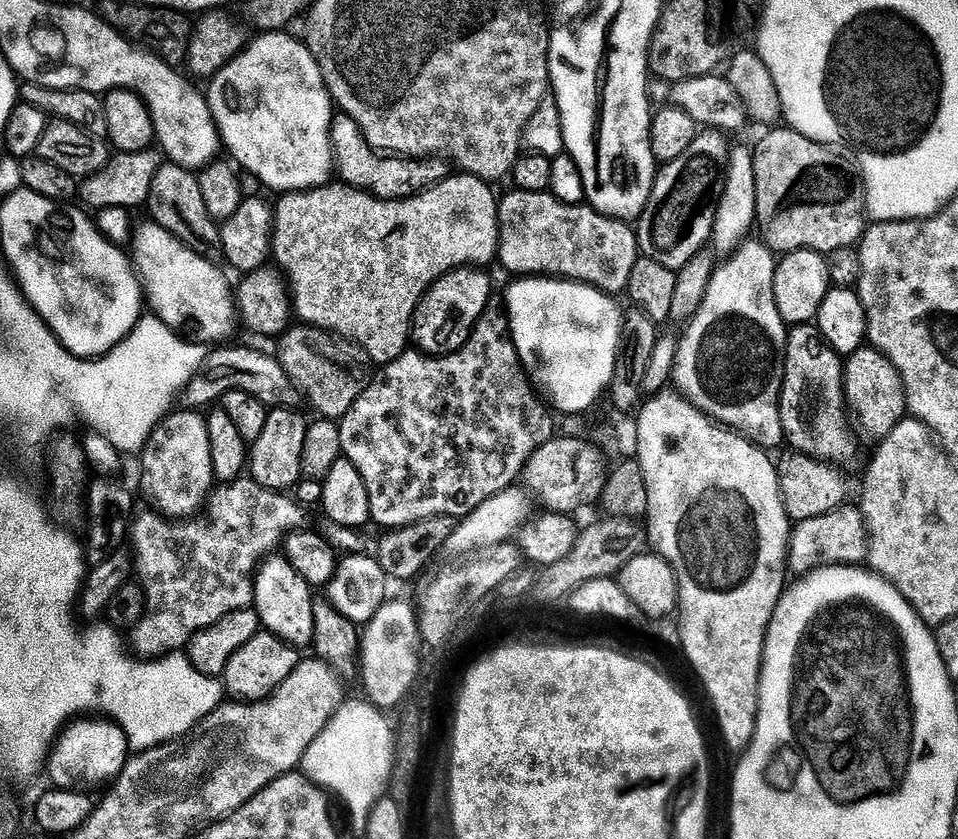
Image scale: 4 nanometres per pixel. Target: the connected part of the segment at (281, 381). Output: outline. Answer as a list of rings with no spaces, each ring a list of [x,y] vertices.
[[[220,348],[217,352],[209,351],[202,366],[184,384],[178,400],[185,409],[200,410],[203,404],[215,405],[230,390],[246,390],[246,394],[254,394],[269,409],[291,405],[294,397],[292,379],[275,355],[267,356],[256,348]]]

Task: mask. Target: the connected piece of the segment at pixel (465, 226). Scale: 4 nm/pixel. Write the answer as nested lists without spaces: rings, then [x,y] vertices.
[[[455,175],[449,180],[442,181],[441,184],[434,186],[432,184],[415,196],[406,197],[404,200],[381,200],[368,190],[352,188],[351,185],[343,182],[329,182],[323,188],[310,188],[307,191],[289,192],[281,195],[277,199],[280,201],[275,201],[274,204],[272,249],[270,252],[274,260],[277,260],[275,263],[278,265],[279,271],[283,273],[290,285],[290,299],[295,319],[305,325],[325,329],[337,337],[345,336],[346,339],[353,340],[358,347],[368,351],[369,358],[376,363],[376,366],[383,366],[389,364],[391,360],[397,360],[409,347],[412,319],[416,316],[416,308],[420,304],[420,299],[428,293],[433,280],[439,280],[445,272],[450,272],[457,266],[488,266],[491,260],[497,259],[500,251],[498,231],[500,205],[497,193],[492,193],[493,185],[489,181],[478,179],[477,176]]]

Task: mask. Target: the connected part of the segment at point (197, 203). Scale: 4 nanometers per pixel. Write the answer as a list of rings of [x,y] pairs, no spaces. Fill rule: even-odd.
[[[164,162],[161,163],[158,174],[154,174],[154,183],[150,185],[146,212],[149,217],[153,214],[172,212],[170,231],[168,231],[170,235],[181,240],[186,247],[194,250],[198,255],[216,262],[223,257],[224,246],[220,224],[212,217],[212,212],[208,209],[208,200],[209,197],[200,185],[199,175],[193,169],[184,168],[181,164]],[[178,212],[180,212],[180,218],[178,218]]]

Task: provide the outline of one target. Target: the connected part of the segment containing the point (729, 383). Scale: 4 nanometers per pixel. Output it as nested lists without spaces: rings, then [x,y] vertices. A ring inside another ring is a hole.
[[[745,239],[729,255],[733,256],[717,267],[714,278],[710,278],[702,306],[691,314],[692,322],[679,339],[672,380],[680,382],[679,387],[700,411],[711,413],[713,417],[749,434],[766,448],[775,450],[786,440],[780,417],[780,391],[784,385],[784,357],[788,351],[790,328],[776,301],[777,253],[767,243],[759,244],[750,239]]]

